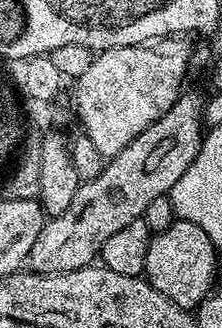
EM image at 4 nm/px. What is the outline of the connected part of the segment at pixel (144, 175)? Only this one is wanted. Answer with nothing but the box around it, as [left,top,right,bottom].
[28,91,204,276]

